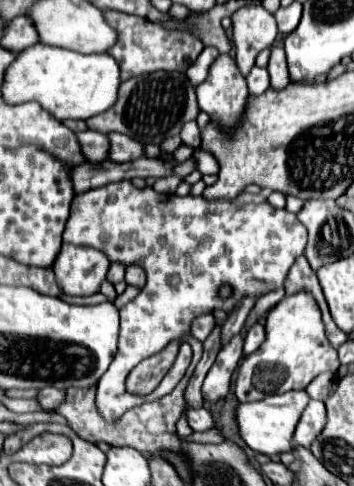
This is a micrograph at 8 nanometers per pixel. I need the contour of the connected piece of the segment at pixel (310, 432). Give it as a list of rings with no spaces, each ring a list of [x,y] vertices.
[[[311,401],[297,425],[297,431],[295,431],[295,441],[301,445],[301,447],[311,447],[311,443],[319,437],[319,433],[323,431],[327,423],[327,415],[325,415],[325,405],[323,401]]]

